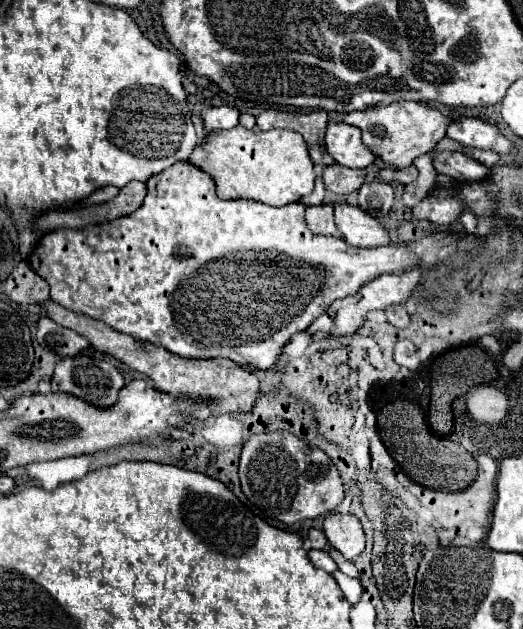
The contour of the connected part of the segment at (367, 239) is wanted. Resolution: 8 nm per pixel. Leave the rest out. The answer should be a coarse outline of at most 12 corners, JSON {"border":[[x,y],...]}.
{"border":[[336,204],[336,226],[346,244],[392,244],[386,228],[368,212]]}

